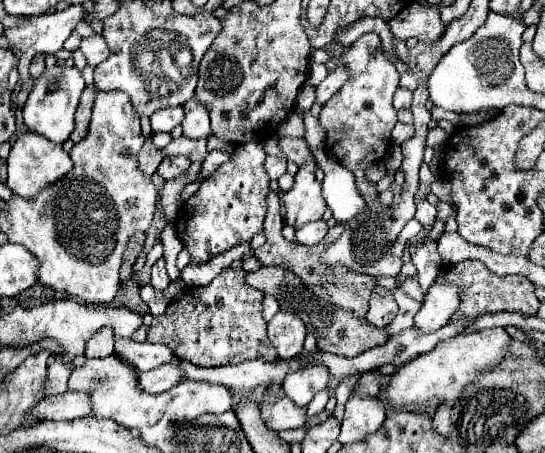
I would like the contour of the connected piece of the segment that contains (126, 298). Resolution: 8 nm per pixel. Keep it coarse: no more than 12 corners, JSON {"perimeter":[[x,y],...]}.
{"perimeter":[[135,278],[123,282],[113,306],[147,314],[149,306],[139,296]]}

